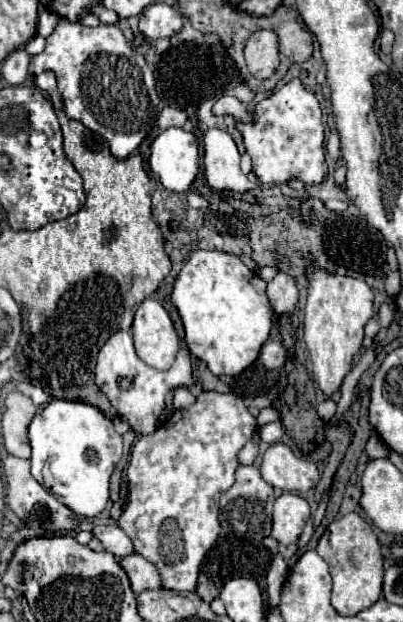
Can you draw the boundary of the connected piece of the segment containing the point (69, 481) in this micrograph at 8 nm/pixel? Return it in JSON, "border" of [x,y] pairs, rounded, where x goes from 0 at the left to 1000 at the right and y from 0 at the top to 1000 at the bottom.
{"border":[[[132,641],[122,645],[77,677],[72,683],[72,709],[77,709],[77,764],[117,783],[132,796],[151,802],[181,825],[196,831],[236,831],[270,809],[270,767],[300,735],[300,699],[280,690],[275,674],[266,674],[241,654],[206,645],[161,645]]]}

